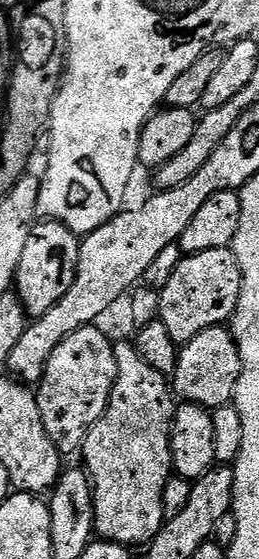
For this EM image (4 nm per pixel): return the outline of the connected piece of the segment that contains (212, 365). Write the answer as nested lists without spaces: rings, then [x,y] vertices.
[[[226,326],[210,327],[180,346],[173,391],[180,400],[196,403],[198,407],[226,407],[234,400],[242,375],[243,362],[234,334]]]

